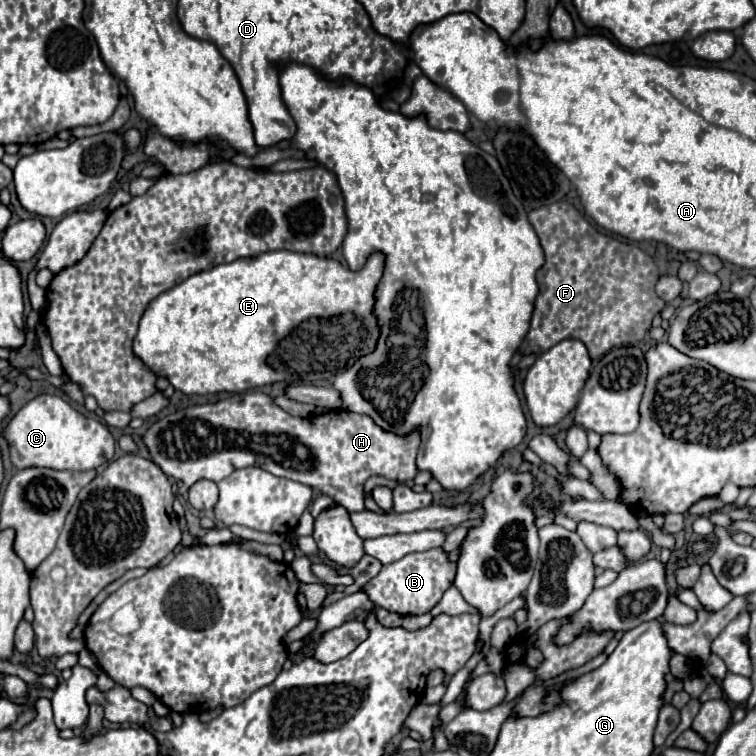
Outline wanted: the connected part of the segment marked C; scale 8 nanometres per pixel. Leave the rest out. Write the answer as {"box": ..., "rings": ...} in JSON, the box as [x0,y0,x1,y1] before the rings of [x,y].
{"box":[2,395,114,471],"rings":[[[38,395],[28,401],[4,427],[2,437],[10,445],[10,459],[16,469],[50,467],[68,471],[88,471],[114,457],[114,439],[106,425],[72,409],[56,395]]]}

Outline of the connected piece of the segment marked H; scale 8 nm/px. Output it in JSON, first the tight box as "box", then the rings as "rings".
{"box":[142,393,418,511],"rings":[[[240,393],[218,403],[206,405],[192,405],[182,411],[174,411],[162,419],[158,419],[148,431],[142,435],[142,443],[148,449],[150,459],[176,481],[182,481],[186,489],[190,489],[200,479],[210,479],[214,483],[228,477],[234,469],[242,467],[262,467],[264,471],[286,477],[312,489],[334,497],[338,505],[346,511],[364,511],[364,483],[370,475],[384,475],[390,477],[390,471],[398,471],[398,481],[412,481],[418,473],[416,469],[416,451],[418,451],[418,435],[398,437],[386,431],[380,431],[366,415],[348,413],[342,409],[324,413],[324,415],[310,415],[308,419],[292,417],[290,413],[282,411],[272,403],[272,399],[264,393]]]}

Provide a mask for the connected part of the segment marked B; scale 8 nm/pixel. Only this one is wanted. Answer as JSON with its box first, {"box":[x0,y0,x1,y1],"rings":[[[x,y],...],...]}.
{"box":[362,547,456,615],"rings":[[[440,547],[424,553],[410,553],[400,561],[384,565],[382,571],[362,587],[362,591],[378,607],[396,611],[400,615],[408,615],[408,613],[420,615],[420,613],[428,613],[440,601],[442,593],[452,585],[454,569],[456,565],[448,561],[448,555]]]}

